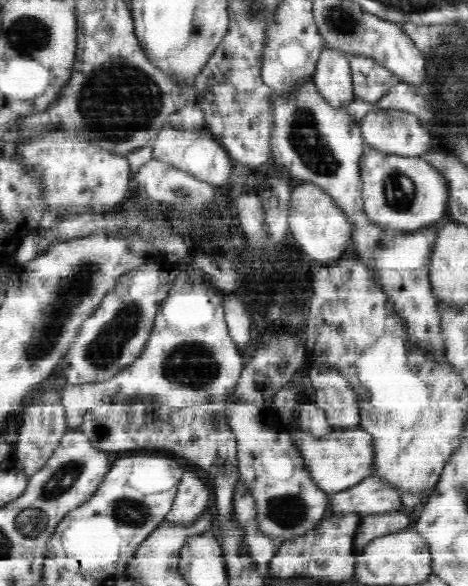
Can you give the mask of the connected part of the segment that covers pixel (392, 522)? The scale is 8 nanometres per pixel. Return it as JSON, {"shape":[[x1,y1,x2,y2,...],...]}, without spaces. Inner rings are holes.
{"shape":[[398,511,364,516,360,521,359,529,356,531,354,551,360,553,365,546,375,539,412,526,411,519]]}

